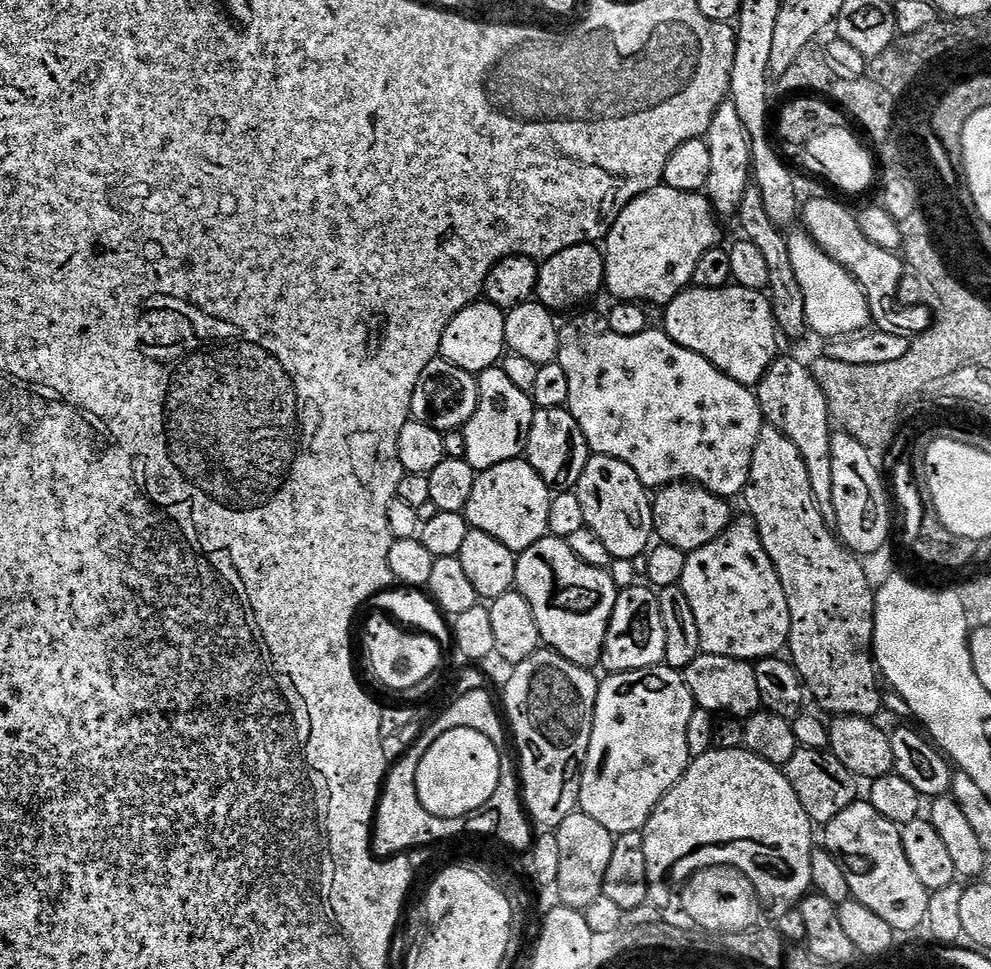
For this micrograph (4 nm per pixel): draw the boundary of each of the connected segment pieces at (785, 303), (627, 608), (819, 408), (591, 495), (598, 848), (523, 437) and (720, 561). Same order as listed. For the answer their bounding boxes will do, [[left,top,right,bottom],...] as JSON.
[[739,186,808,337],[603,587,666,673],[755,358,836,525],[574,455,654,561],[554,810,616,910],[462,367,537,474],[678,516,790,662]]

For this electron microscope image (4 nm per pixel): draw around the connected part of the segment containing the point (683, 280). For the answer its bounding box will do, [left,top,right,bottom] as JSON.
[602,186,720,305]

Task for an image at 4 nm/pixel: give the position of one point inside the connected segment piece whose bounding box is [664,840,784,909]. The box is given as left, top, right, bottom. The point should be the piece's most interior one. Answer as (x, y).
(765, 867)

